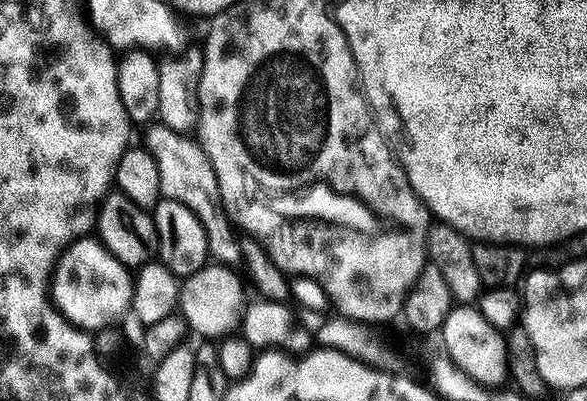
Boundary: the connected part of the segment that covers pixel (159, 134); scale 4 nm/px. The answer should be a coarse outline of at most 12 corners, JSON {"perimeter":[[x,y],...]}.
{"perimeter":[[149,124],[161,194],[190,207],[208,251],[240,251],[199,140]]}

